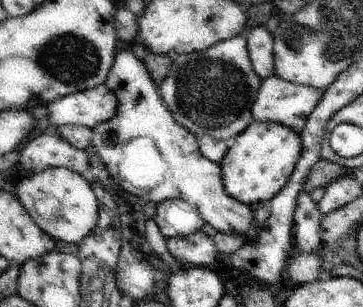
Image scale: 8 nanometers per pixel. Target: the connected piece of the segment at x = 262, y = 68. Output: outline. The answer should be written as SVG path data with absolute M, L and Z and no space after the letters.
M264 26L252 29L247 36L247 48L252 68L262 81L274 76L273 43L272 32Z

